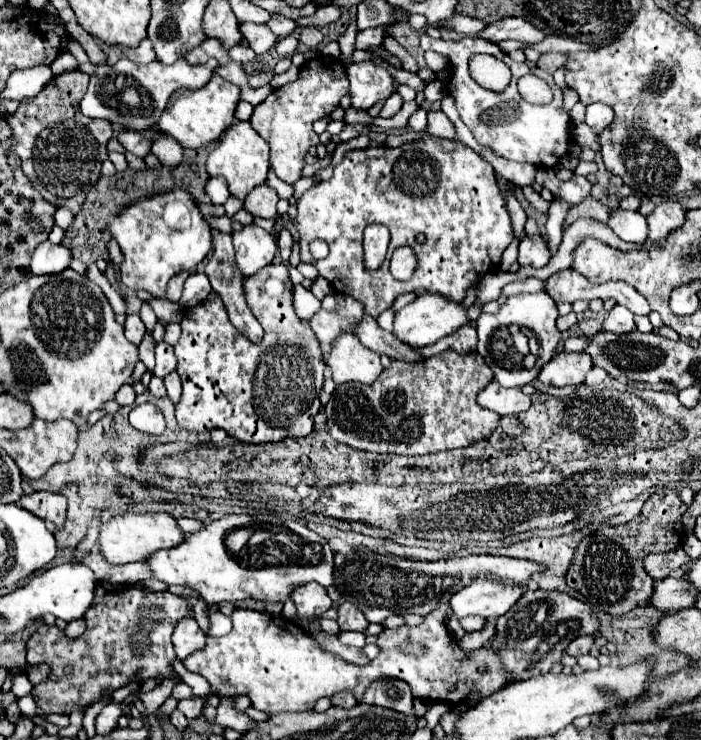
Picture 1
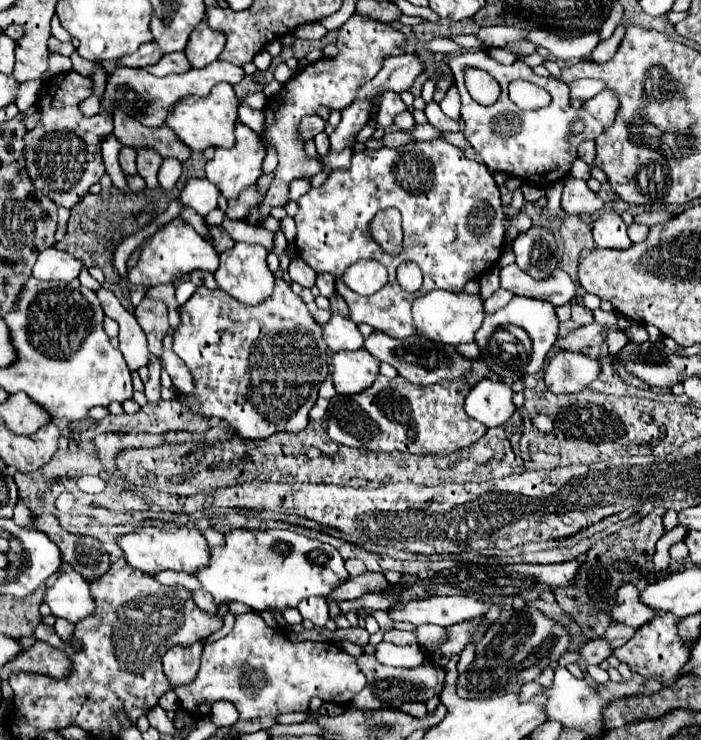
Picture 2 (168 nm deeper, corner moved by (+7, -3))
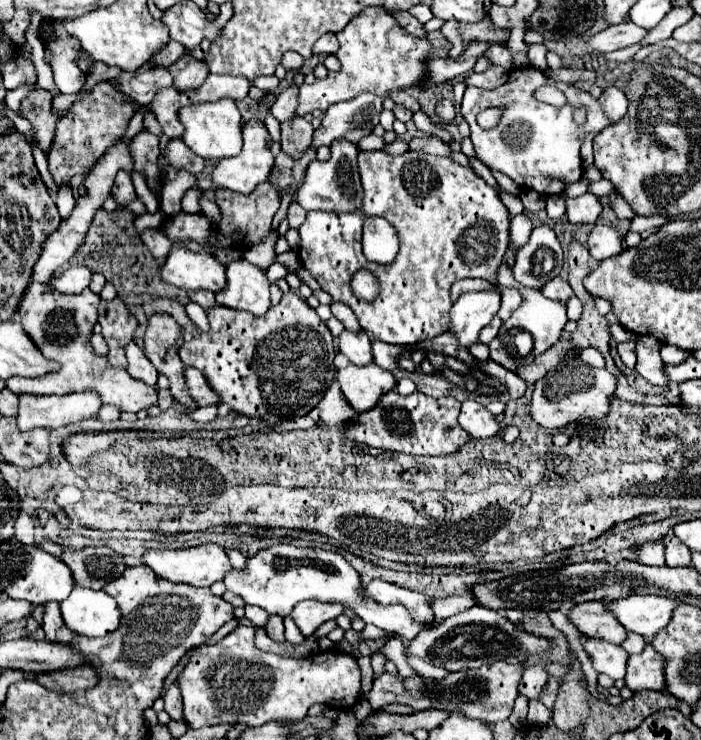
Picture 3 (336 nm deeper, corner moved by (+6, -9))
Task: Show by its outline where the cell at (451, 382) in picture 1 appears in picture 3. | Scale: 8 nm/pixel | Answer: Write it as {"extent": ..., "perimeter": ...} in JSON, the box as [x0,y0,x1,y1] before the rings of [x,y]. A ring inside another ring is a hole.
{"extent":[344,391,472,455],"perimeter":[[[388,391],[380,397],[376,407],[362,415],[356,415],[356,419],[350,419],[344,425],[344,435],[348,441],[384,451],[398,451],[408,455],[450,455],[472,439],[460,427],[458,415],[460,401],[450,395],[432,399],[418,391],[406,397],[396,391]]]}

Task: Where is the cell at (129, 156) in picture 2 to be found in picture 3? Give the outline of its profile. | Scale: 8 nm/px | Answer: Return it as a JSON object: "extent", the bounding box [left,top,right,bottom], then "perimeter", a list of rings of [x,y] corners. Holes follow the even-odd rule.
{"extent":[112,171,136,205],"perimeter":[[[118,171],[116,181],[114,181],[114,187],[112,187],[112,193],[114,193],[114,197],[116,197],[116,201],[118,201],[120,205],[124,205],[124,203],[136,199],[136,193],[134,193],[134,185],[132,185],[130,173]]]}

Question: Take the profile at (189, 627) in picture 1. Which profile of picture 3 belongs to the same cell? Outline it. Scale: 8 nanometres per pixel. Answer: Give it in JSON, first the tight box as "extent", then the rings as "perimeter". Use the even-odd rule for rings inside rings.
{"extent":[164,681,182,721],"perimeter":[[[174,681],[166,693],[164,693],[164,703],[166,703],[166,711],[170,715],[170,719],[182,721],[182,695],[180,695],[180,685]]]}

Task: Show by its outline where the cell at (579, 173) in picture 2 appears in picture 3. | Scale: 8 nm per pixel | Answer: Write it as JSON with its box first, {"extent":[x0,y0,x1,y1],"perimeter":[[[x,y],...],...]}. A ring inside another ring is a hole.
{"extent":[588,179,614,197],"perimeter":[[[600,179],[600,181],[590,181],[588,191],[590,191],[590,193],[594,193],[596,197],[604,197],[604,195],[608,195],[610,191],[614,191],[614,187],[612,187],[612,183],[610,183],[610,181]]]}

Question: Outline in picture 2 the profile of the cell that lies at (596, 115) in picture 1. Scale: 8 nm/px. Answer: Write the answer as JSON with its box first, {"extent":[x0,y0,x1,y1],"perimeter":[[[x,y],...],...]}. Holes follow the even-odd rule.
{"extent":[583,89,619,127],"perimeter":[[[605,89],[599,95],[595,95],[593,99],[585,101],[583,105],[587,111],[593,113],[595,119],[599,119],[603,123],[603,127],[609,127],[615,121],[615,113],[619,109],[619,99],[615,95],[615,91]]]}

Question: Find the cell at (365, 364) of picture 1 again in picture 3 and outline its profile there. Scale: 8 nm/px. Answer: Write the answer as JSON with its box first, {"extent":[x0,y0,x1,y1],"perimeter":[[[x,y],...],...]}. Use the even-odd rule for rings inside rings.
{"extent":[336,363,396,411],"perimeter":[[[376,363],[368,365],[348,365],[336,373],[336,379],[340,383],[340,389],[352,409],[368,411],[368,407],[376,405],[376,399],[384,391],[392,391],[396,385],[396,379],[390,371],[384,371]]]}

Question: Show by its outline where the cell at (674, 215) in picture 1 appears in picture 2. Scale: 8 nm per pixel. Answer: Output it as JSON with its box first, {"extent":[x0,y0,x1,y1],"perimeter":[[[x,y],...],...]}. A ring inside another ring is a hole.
{"extent":[629,222,649,243],"perimeter":[[[635,222],[633,225],[629,225],[629,239],[631,239],[632,243],[641,243],[648,233],[649,227],[647,225],[637,225]]]}

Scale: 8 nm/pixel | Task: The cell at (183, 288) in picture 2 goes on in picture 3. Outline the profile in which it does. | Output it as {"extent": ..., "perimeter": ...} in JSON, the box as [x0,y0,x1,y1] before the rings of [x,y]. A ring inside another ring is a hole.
{"extent":[185,301,209,331],"perimeter":[[[190,301],[185,306],[186,313],[191,321],[202,331],[208,331],[209,323],[206,311],[198,304]]]}

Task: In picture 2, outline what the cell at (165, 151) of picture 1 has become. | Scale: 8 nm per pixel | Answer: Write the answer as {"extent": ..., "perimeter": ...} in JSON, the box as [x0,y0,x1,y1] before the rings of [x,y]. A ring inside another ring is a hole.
{"extent":[159,159,181,193],"perimeter":[[[163,159],[163,165],[159,169],[159,185],[163,189],[167,189],[167,193],[171,193],[171,189],[175,187],[175,183],[181,177],[181,163],[177,159]]]}

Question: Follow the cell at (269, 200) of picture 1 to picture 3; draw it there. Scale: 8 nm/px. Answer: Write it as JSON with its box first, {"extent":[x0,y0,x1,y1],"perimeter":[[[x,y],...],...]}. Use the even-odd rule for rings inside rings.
{"extent":[282,117,314,159],"perimeter":[[[292,117],[282,123],[282,151],[294,159],[302,157],[312,147],[314,127],[304,117]]]}

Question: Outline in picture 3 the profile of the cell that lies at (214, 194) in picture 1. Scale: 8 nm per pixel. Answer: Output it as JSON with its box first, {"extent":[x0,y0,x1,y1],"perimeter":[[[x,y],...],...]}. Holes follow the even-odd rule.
{"extent":[181,189,202,213],"perimeter":[[[188,189],[184,193],[184,197],[182,197],[181,210],[184,213],[202,213],[200,197],[202,197],[202,191],[200,189]]]}

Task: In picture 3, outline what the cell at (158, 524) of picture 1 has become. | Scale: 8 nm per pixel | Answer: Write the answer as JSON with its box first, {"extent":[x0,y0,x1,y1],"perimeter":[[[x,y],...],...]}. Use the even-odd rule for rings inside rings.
{"extent":[142,543,232,587],"perimeter":[[[214,543],[188,547],[188,549],[148,549],[142,555],[142,563],[148,565],[162,579],[168,579],[174,583],[188,583],[194,587],[210,587],[212,583],[220,581],[232,569],[224,549]]]}

